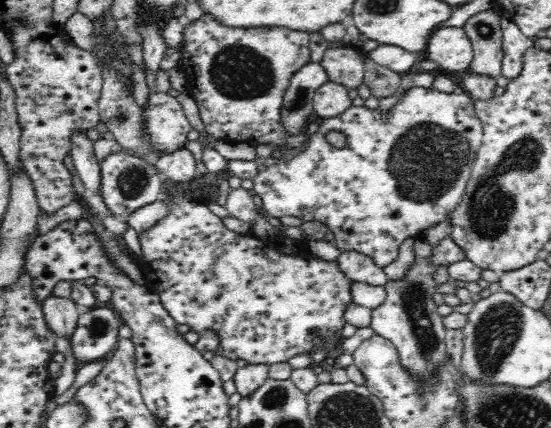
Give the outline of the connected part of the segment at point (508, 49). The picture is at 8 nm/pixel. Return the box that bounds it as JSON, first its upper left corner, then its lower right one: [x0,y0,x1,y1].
[501,18,534,78]

